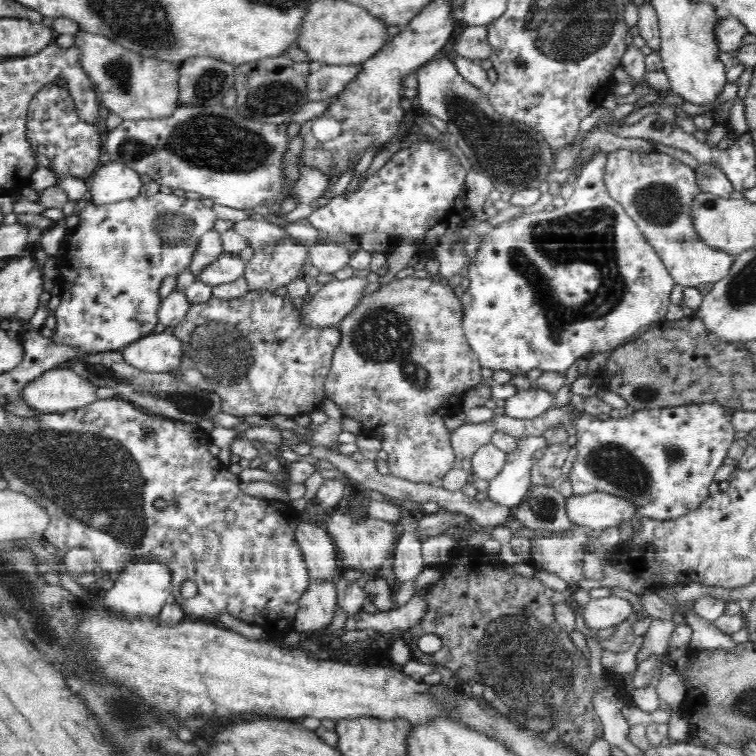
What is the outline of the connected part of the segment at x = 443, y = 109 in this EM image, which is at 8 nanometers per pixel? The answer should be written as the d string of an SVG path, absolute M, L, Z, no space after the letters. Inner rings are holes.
M452 55L432 56L414 70L418 82L419 106L446 122L451 138L464 152L476 172L493 182L500 192L510 192L525 186L539 188L544 174L551 171L556 151L533 132L529 126L498 116L491 108L487 91L464 78L454 65Z

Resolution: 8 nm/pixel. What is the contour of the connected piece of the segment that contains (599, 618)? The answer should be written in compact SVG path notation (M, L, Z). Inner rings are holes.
M600 595L591 598L583 606L585 624L594 633L595 630L617 625L628 619L632 614L632 602L615 595Z

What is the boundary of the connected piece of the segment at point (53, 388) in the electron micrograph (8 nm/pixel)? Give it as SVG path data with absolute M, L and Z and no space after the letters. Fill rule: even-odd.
M68 366L58 367L45 372L40 378L31 380L24 388L20 389L20 398L34 411L40 413L62 413L68 410L80 409L89 406L92 402L102 398L112 398L114 392L108 387L98 387L90 379L78 375Z

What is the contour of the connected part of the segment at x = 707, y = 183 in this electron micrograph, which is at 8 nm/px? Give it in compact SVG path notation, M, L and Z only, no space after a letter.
M712 161L696 164L694 176L699 189L710 191L717 196L725 196L725 198L736 193L735 186L726 175L726 171Z

